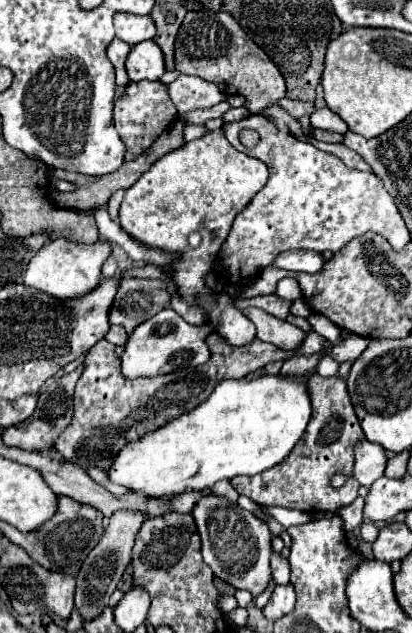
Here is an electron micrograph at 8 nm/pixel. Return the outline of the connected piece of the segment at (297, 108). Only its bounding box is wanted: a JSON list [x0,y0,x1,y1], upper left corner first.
[278,97,314,119]

